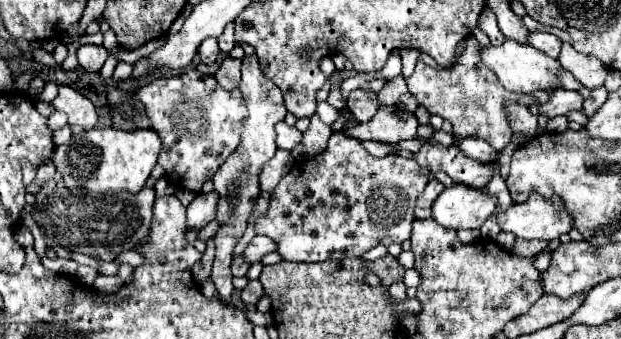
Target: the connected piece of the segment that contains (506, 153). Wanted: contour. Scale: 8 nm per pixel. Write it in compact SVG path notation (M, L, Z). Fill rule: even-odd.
M510 142L498 154L498 161L500 164L500 173L504 179L508 177L508 174L510 171L511 157L512 157L512 154L514 153L514 150L516 150L516 148L517 148L516 144L512 144L512 142Z

